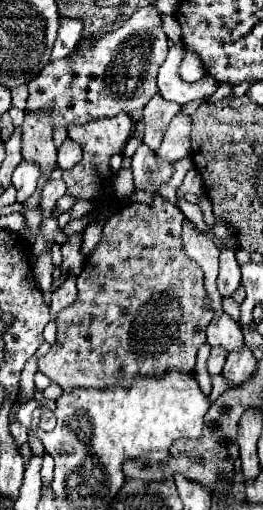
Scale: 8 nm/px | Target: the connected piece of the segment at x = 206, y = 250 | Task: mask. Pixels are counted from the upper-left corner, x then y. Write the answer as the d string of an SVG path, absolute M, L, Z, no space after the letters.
M189 226L183 228L183 250L187 256L191 256L205 272L205 290L211 298L211 306L215 316L219 318L219 314L223 314L223 306L221 300L223 296L217 290L217 262L219 262L219 248L203 234L203 232L193 232Z

